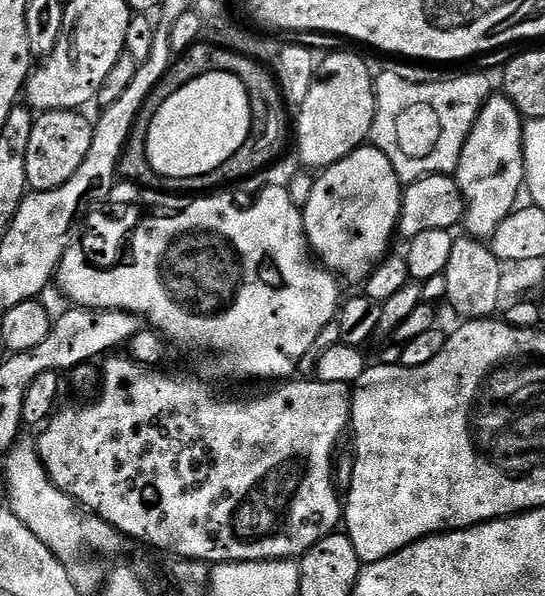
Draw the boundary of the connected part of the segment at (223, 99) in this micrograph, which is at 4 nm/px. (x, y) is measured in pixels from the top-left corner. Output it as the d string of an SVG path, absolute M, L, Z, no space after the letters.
M219 71L192 79L182 89L173 91L166 102L159 104L155 115L148 121L146 153L148 163L152 166L152 174L160 179L202 177L218 169L222 161L230 161L230 157L234 157L234 153L242 149L251 128L250 99L246 93L246 85L242 85L238 77Z

